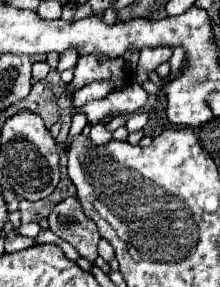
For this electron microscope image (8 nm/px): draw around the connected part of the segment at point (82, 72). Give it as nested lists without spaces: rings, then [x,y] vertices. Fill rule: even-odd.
[[[84,55],[78,59],[74,69],[74,79],[68,85],[70,91],[78,91],[84,85],[100,79],[112,79],[118,87],[124,87],[130,81],[130,75],[124,69],[122,57],[96,57],[96,55]]]

